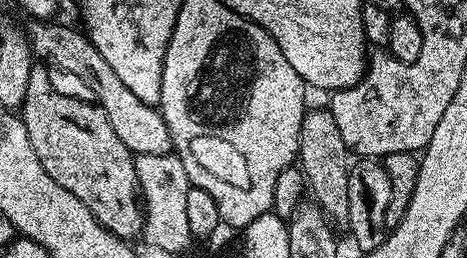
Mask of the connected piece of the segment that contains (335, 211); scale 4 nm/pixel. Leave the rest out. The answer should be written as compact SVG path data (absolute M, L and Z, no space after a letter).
M309 109L300 129L298 169L304 174L310 198L312 194L311 201L323 210L325 218L341 228L347 227L350 216L350 172L353 161L354 155L346 140L342 140L342 132L338 132L338 124L334 121L331 109Z

